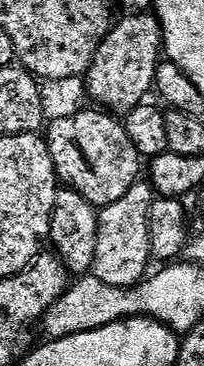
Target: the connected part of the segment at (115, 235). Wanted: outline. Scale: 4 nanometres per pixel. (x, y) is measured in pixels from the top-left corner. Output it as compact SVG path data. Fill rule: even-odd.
M140 180L113 204L99 210L97 224L97 252L93 277L105 280L113 288L137 286L148 277L147 265L152 265L153 259L149 248L149 212L156 200L155 187L150 181Z

